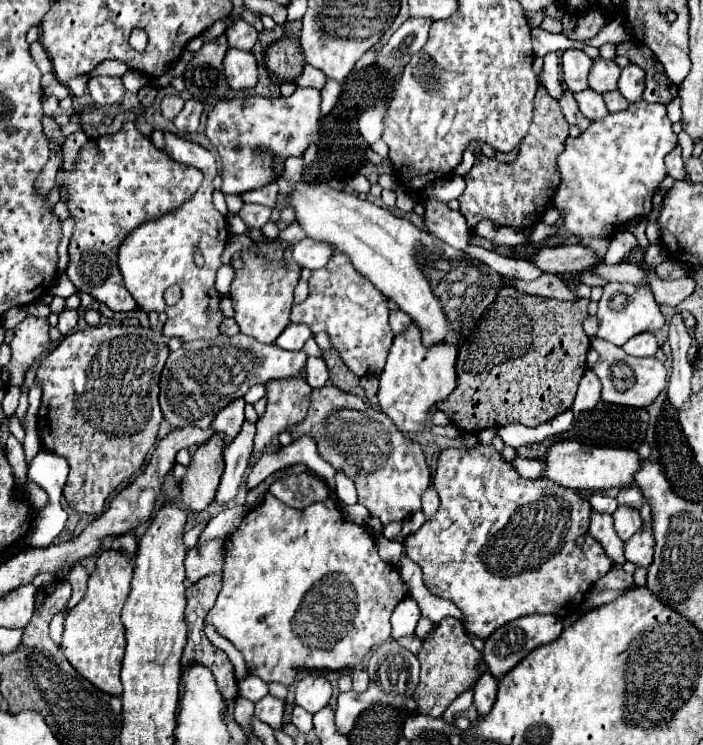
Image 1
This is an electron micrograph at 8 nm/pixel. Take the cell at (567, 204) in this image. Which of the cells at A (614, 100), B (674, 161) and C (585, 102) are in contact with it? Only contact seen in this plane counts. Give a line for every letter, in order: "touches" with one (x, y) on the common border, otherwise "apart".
A: touches (622, 110)
B: touches (665, 157)
C: touches (600, 118)

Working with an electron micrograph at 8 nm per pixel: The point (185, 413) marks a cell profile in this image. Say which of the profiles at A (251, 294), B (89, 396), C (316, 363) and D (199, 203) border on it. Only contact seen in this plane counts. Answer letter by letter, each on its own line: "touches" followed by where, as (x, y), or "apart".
A: touches (256, 339)
B: touches (158, 387)
C: touches (305, 365)
D: touches (201, 338)

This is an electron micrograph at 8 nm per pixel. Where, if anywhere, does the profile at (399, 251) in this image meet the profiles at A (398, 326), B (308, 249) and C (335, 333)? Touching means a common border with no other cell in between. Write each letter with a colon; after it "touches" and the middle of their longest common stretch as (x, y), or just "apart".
A: touches (405, 314)
B: touches (321, 242)
C: touches (362, 274)

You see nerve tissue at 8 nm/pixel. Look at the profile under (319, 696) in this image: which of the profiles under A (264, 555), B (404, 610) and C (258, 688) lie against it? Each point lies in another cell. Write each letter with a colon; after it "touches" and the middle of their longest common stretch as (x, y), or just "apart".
A: touches (317, 671)
B: apart
C: apart

